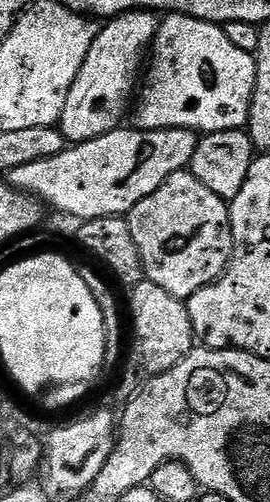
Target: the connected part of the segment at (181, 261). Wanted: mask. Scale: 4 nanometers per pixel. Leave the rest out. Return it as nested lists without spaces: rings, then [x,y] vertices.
[[[179,170],[158,192],[150,192],[128,213],[127,220],[130,224],[130,236],[134,236],[134,244],[138,244],[138,256],[142,256],[145,279],[170,296],[186,300],[198,292],[198,288],[206,288],[211,282],[224,275],[228,261],[232,259],[232,225],[228,215],[229,203],[219,198],[202,180],[198,180],[188,170]]]

